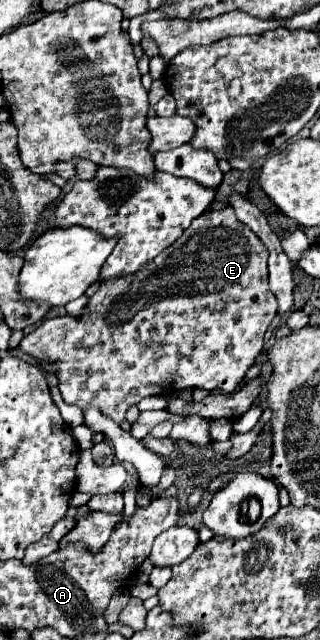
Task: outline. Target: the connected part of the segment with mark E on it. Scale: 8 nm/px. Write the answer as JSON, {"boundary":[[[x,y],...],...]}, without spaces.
{"boundary":[[[224,207],[224,209],[218,209],[218,211],[206,211],[192,221],[192,225],[182,233],[182,237],[178,237],[178,241],[174,241],[174,245],[170,245],[170,249],[164,249],[154,261],[150,261],[150,265],[144,265],[142,269],[138,269],[138,273],[128,273],[124,277],[112,277],[110,281],[102,281],[100,289],[88,299],[80,317],[64,315],[64,317],[54,317],[54,319],[42,321],[30,335],[26,335],[22,339],[18,349],[36,357],[36,359],[52,361],[60,367],[60,371],[58,371],[60,385],[58,387],[60,387],[62,399],[66,403],[78,405],[80,409],[94,403],[102,409],[102,413],[106,417],[114,419],[116,423],[122,423],[124,413],[128,411],[128,407],[138,405],[138,401],[148,397],[148,395],[162,395],[162,397],[164,395],[174,395],[176,393],[176,383],[178,383],[178,391],[190,389],[190,387],[192,389],[202,387],[202,389],[208,389],[208,391],[218,389],[218,391],[232,393],[232,391],[238,389],[238,383],[244,379],[246,371],[254,365],[256,357],[260,355],[262,345],[264,345],[264,333],[266,333],[268,325],[272,323],[277,314],[277,299],[269,287],[268,257],[269,251],[266,245],[262,245],[262,241],[258,241],[254,231],[250,231],[246,225],[242,225],[236,219],[236,213],[234,213],[232,207]]]}

